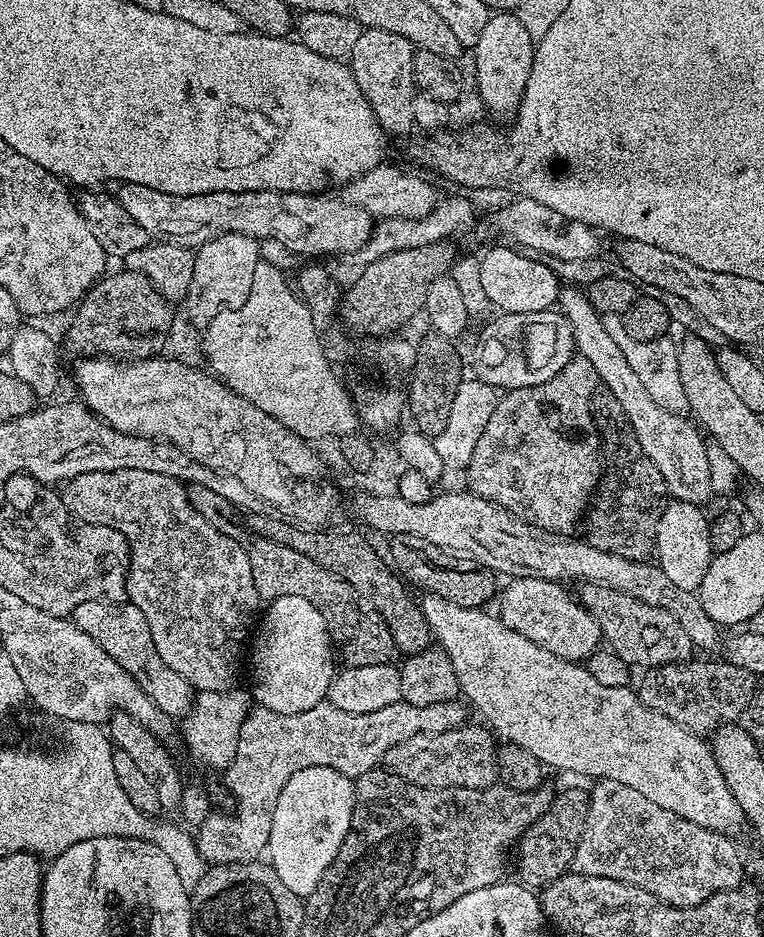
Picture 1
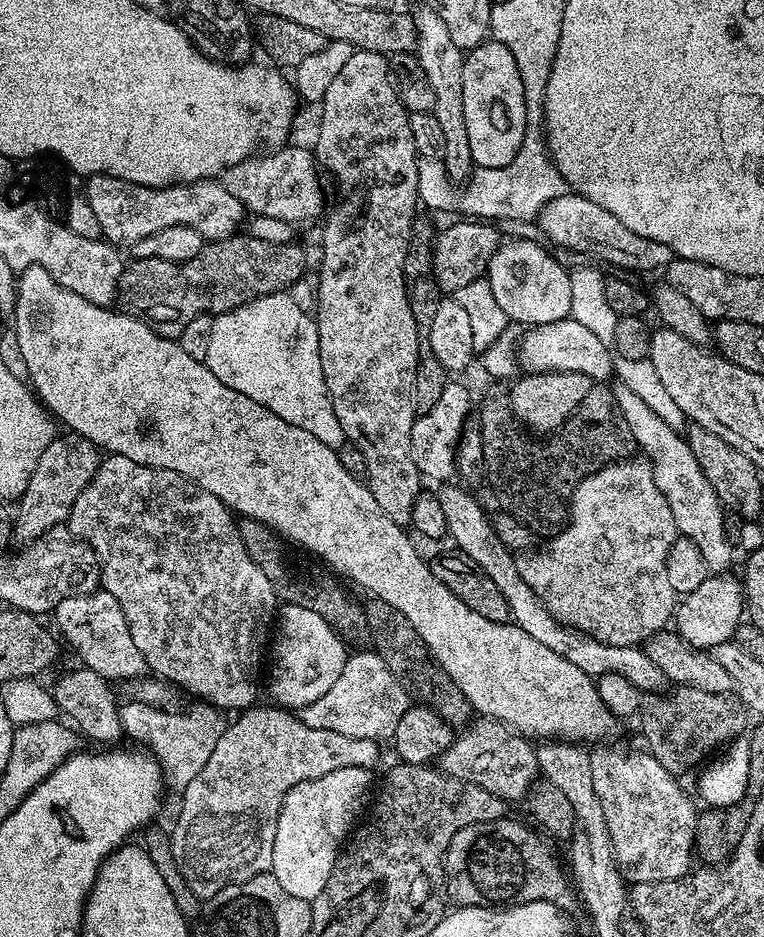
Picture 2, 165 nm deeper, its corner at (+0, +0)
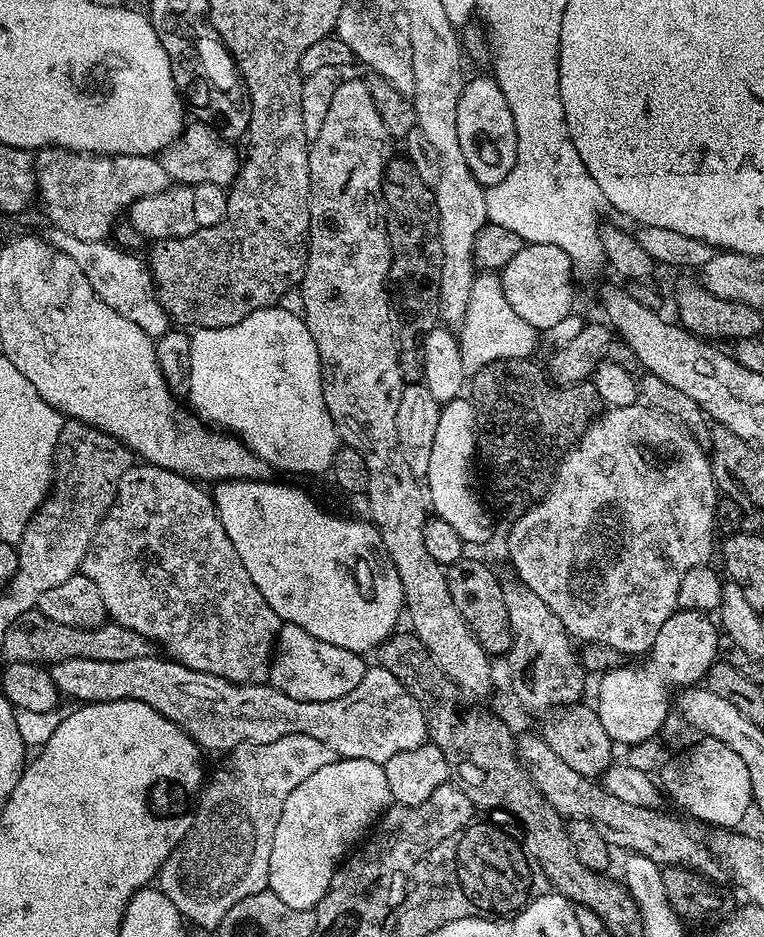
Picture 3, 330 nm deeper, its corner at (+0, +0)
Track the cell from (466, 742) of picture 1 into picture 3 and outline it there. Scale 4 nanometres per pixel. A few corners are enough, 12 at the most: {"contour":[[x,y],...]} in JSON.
{"contour":[[543,735],[516,755],[560,816],[613,849],[712,878],[718,861],[662,810],[614,798]]}

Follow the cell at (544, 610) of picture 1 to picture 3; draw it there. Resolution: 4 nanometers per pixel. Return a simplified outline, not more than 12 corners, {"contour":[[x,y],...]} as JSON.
{"contour":[[608,408],[511,521],[519,583],[628,658],[714,556],[705,445]]}

